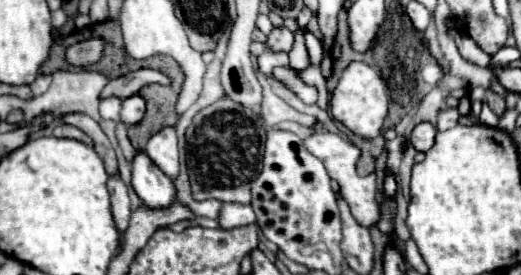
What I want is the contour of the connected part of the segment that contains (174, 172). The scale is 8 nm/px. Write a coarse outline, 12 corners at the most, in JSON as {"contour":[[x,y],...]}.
{"contour":[[174,126],[156,132],[146,154],[166,176],[178,176]]}

